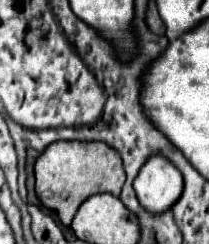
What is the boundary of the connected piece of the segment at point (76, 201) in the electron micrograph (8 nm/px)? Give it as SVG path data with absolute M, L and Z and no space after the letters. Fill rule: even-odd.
M52 142L34 164L36 174L36 194L40 202L54 210L64 226L72 222L78 206L100 192L110 192L114 196L120 194L122 184L126 180L122 160L116 150L108 148L102 142Z

